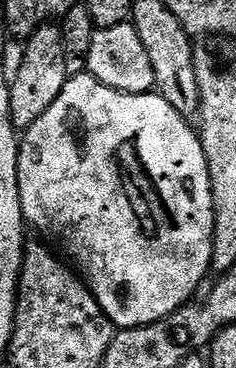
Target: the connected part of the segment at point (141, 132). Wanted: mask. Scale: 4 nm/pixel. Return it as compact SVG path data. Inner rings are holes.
M82 72L82 74L74 73L70 77L59 93L58 99L43 112L43 116L39 116L39 120L29 125L29 129L24 131L20 139L17 171L19 172L21 211L26 223L32 229L34 226L42 234L42 239L52 243L76 267L85 285L93 291L99 308L114 327L130 330L136 326L146 326L171 316L171 312L175 312L192 299L189 297L200 288L205 273L210 273L213 264L213 237L215 236L215 208L211 192L211 176L207 168L207 156L203 152L200 133L194 127L193 130L189 127L189 121L186 115L171 105L168 97L160 98L157 92L128 94L103 84L88 72Z

